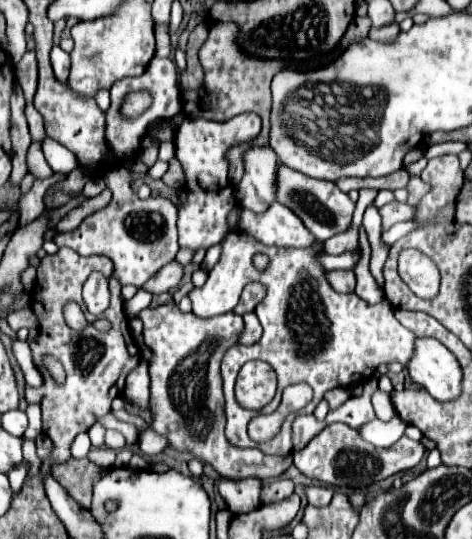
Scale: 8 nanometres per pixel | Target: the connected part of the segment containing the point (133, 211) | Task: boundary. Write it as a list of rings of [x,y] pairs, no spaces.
[[[113,165],[103,173],[107,187],[113,193],[111,203],[85,217],[81,225],[73,231],[55,233],[53,241],[59,247],[69,247],[79,255],[105,255],[115,265],[115,277],[121,285],[141,287],[151,275],[155,275],[165,263],[171,263],[179,251],[177,245],[177,207],[173,201],[163,197],[139,199],[127,185],[127,175],[131,171],[123,165]]]

